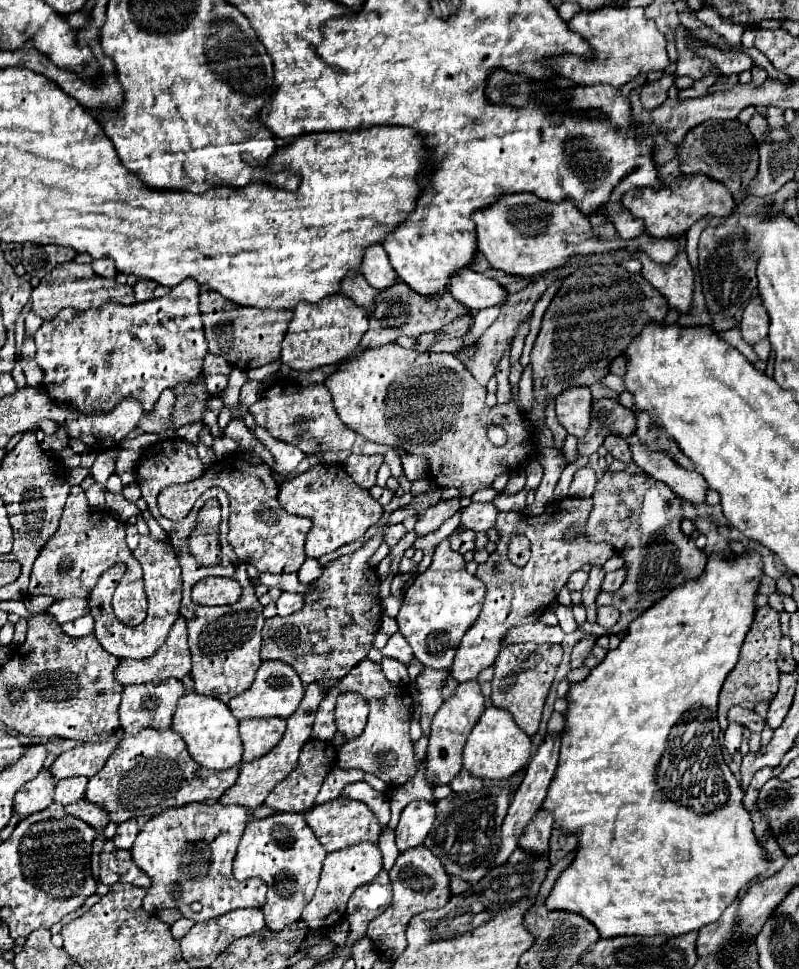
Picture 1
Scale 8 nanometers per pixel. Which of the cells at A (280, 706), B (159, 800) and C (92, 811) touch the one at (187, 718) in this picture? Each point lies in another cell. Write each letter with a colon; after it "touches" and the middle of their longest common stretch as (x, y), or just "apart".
A: touches (231, 712)
B: touches (195, 760)
C: apart

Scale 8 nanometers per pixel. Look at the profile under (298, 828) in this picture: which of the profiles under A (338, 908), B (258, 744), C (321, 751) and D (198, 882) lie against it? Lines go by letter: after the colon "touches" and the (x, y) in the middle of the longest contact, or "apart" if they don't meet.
A: touches (316, 886)
B: apart
C: touches (290, 811)
D: touches (251, 877)

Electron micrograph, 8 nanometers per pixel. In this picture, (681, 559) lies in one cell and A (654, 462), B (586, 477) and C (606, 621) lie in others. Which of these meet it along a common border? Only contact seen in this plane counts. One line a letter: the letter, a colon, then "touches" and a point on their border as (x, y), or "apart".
A: touches (664, 483)
B: touches (594, 489)
C: touches (616, 609)

